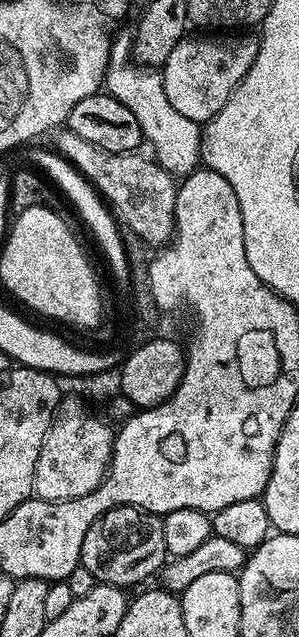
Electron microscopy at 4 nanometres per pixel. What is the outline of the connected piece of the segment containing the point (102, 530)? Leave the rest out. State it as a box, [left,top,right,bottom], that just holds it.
[81,506,168,589]

